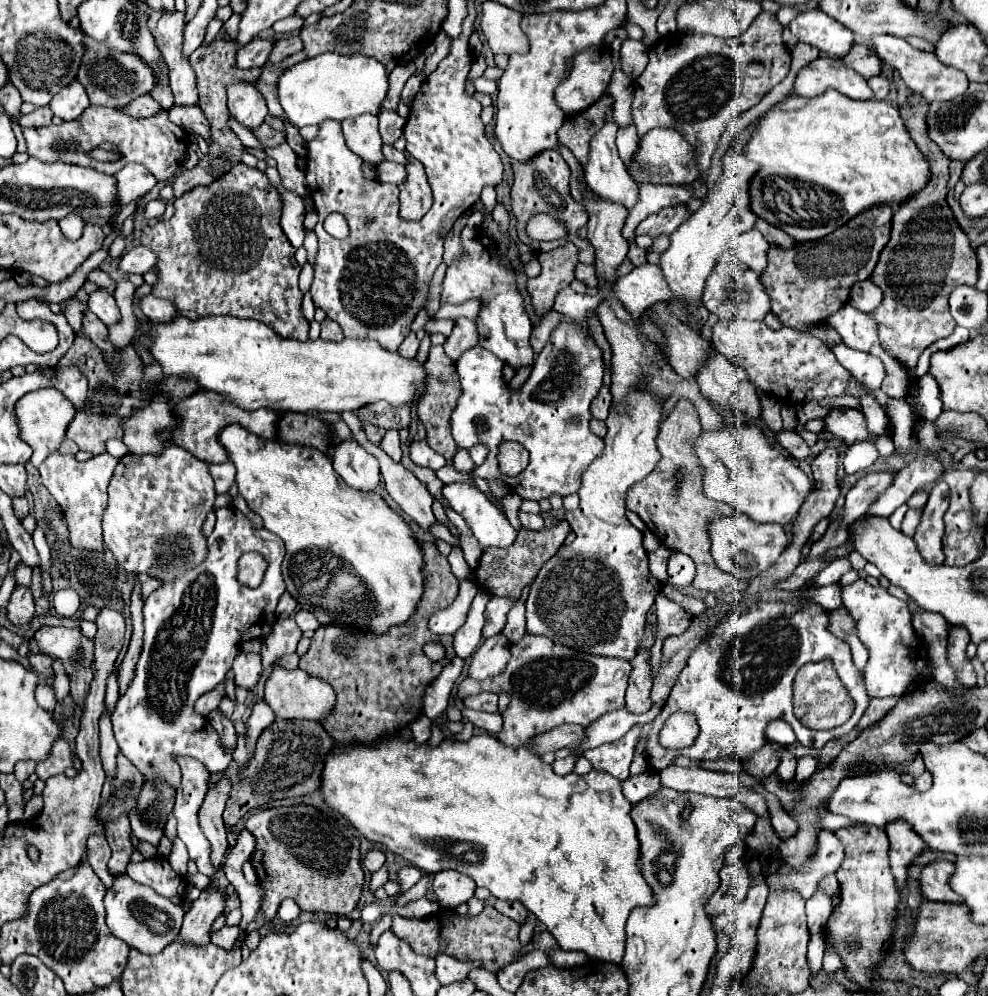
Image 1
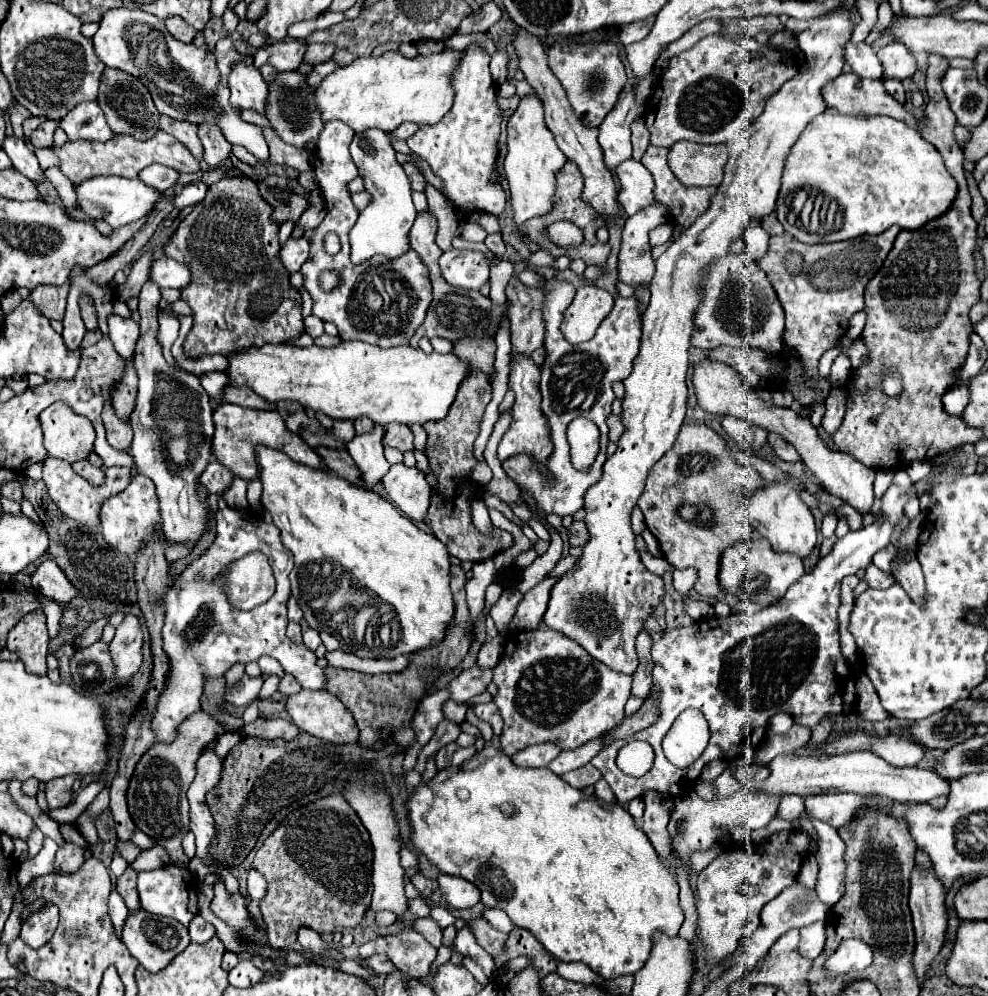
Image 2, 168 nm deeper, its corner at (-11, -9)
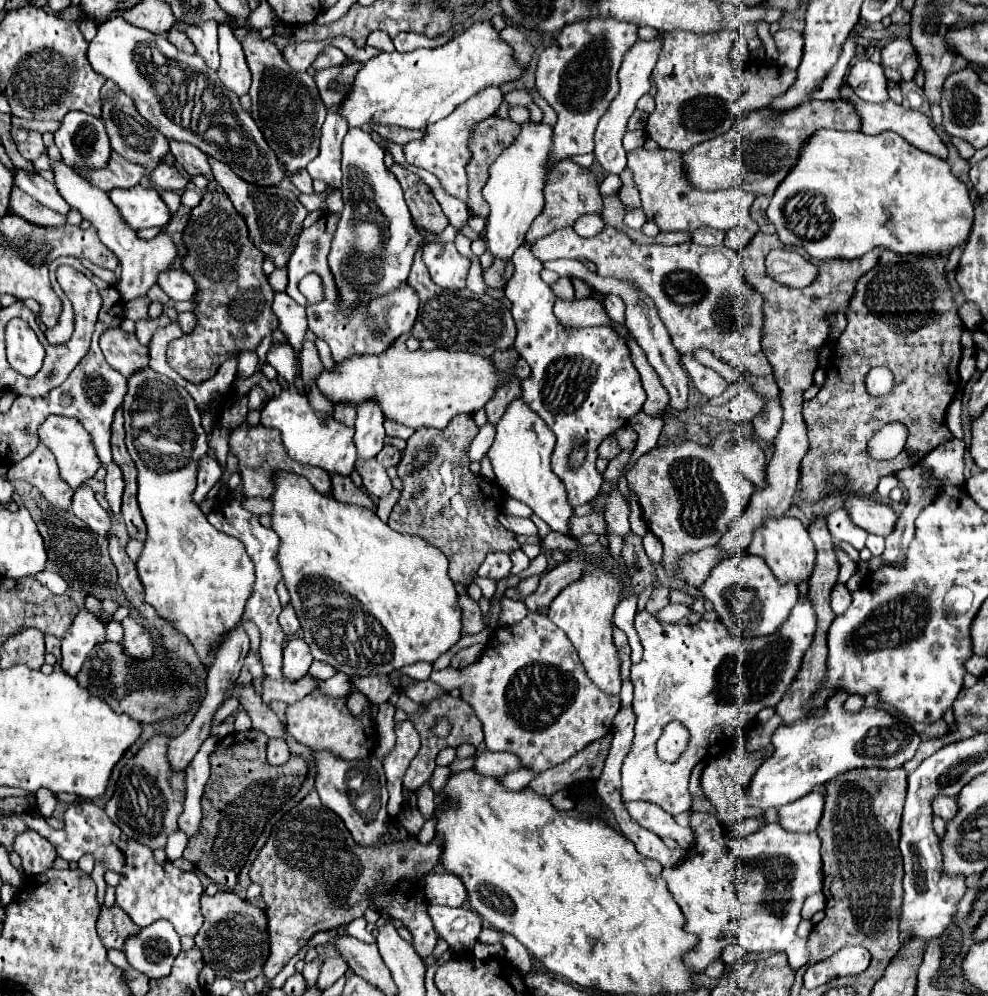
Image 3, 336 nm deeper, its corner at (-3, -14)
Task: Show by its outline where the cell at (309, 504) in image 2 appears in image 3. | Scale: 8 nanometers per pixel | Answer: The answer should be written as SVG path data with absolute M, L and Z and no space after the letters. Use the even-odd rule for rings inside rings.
M278 470L276 472L276 480L274 480L274 492L272 492L272 530L280 536L280 550L276 554L276 562L280 566L284 584L290 592L290 602L292 608L296 610L296 616L300 618L300 626L302 626L302 636L306 640L306 644L310 646L310 652L316 660L326 662L330 666L334 666L338 672L344 672L348 676L370 676L370 674L390 674L392 670L398 670L402 666L408 664L416 664L420 660L426 662L434 662L440 654L444 654L448 648L452 648L458 640L460 640L460 606L458 606L458 592L454 588L454 582L448 578L448 558L434 546L430 546L428 542L424 542L418 536L410 536L410 534L400 534L396 530L392 530L386 522L382 522L378 518L378 514L374 510L356 506L356 504L344 504L338 502L332 494L320 494L314 490L314 486L298 474L292 472L284 472Z

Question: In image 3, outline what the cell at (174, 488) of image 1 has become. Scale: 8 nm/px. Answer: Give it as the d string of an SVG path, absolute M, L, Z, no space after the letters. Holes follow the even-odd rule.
M78 488L72 498L72 512L88 524L88 528L100 536L110 534L112 528L112 512L104 510L98 500L94 498L94 492L90 488Z

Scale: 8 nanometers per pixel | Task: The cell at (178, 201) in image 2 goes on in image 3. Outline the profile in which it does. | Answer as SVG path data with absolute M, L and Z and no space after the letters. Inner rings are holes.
M116 188L110 190L108 196L112 198L112 204L120 210L120 216L132 230L142 230L150 226L166 226L170 220L168 206L162 202L158 190L154 188Z

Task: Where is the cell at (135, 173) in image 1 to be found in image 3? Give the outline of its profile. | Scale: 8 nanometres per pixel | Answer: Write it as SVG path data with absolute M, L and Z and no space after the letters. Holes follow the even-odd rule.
M160 164L152 176L150 176L150 186L156 190L172 190L172 192L182 192L186 188L188 180L178 172L176 166Z

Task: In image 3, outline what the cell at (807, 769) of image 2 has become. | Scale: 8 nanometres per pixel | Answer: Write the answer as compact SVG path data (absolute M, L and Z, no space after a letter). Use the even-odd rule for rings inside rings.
M936 796L934 800L932 800L932 810L934 810L934 814L936 816L940 816L940 818L944 818L944 820L950 820L954 814L956 814L956 810L958 810L958 806L956 806L956 798L954 796Z

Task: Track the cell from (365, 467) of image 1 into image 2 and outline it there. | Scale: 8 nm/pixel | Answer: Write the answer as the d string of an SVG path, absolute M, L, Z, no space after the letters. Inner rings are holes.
M374 423L374 429L372 431L368 431L364 435L356 435L346 445L346 449L352 455L352 459L356 461L358 469L364 473L362 475L362 481L370 489L390 469L390 463L384 459L384 453L382 453L382 437L384 437L384 425Z

